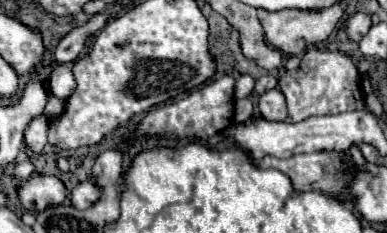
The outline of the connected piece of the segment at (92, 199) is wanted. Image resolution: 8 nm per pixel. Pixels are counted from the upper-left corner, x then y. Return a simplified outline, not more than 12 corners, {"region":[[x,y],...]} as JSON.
{"region":[[82,182],[70,192],[72,206],[86,210],[96,204],[102,188]]}

